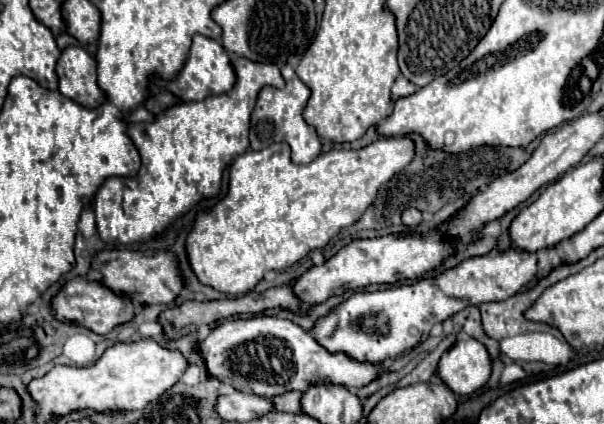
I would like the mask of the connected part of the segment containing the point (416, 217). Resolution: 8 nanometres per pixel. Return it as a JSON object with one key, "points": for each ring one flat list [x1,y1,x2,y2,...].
{"points":[[408,208,402,212,402,224,408,228,416,228,422,222,422,212,416,208]]}

